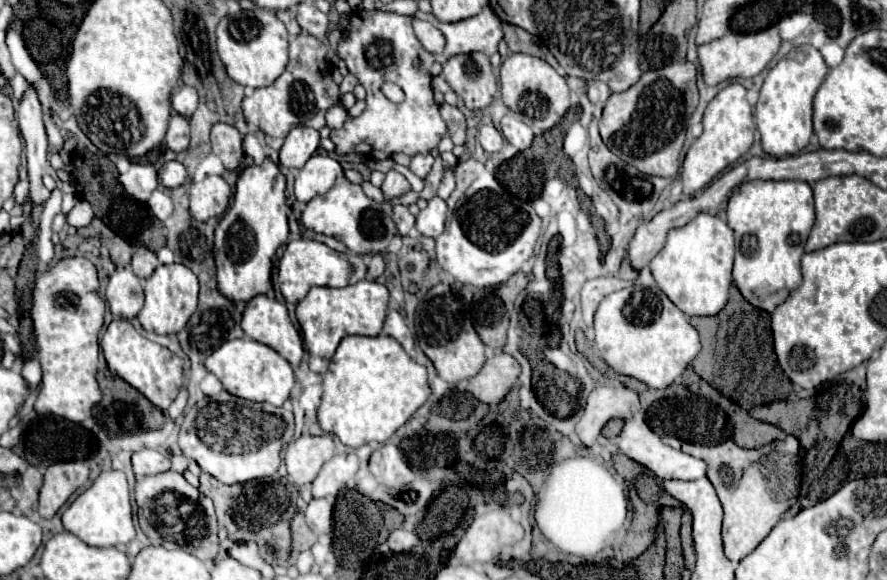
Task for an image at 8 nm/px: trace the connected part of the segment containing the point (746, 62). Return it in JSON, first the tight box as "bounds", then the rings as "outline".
{"bounds":[697,27,781,87],"outline":[[[769,27],[769,29],[757,31],[757,33],[747,33],[747,35],[729,33],[721,39],[707,43],[707,45],[699,45],[697,55],[699,55],[699,63],[701,63],[703,81],[713,87],[727,79],[737,79],[737,77],[751,79],[767,67],[767,63],[775,57],[779,45],[781,45],[781,41],[779,41],[777,27]]]}

